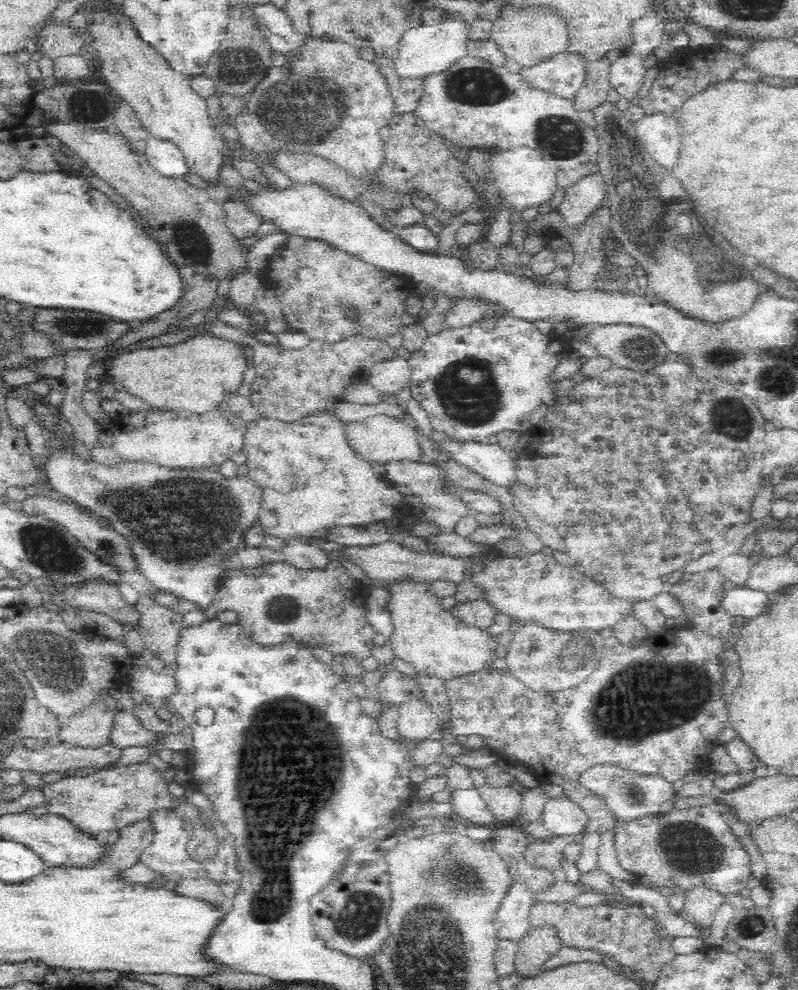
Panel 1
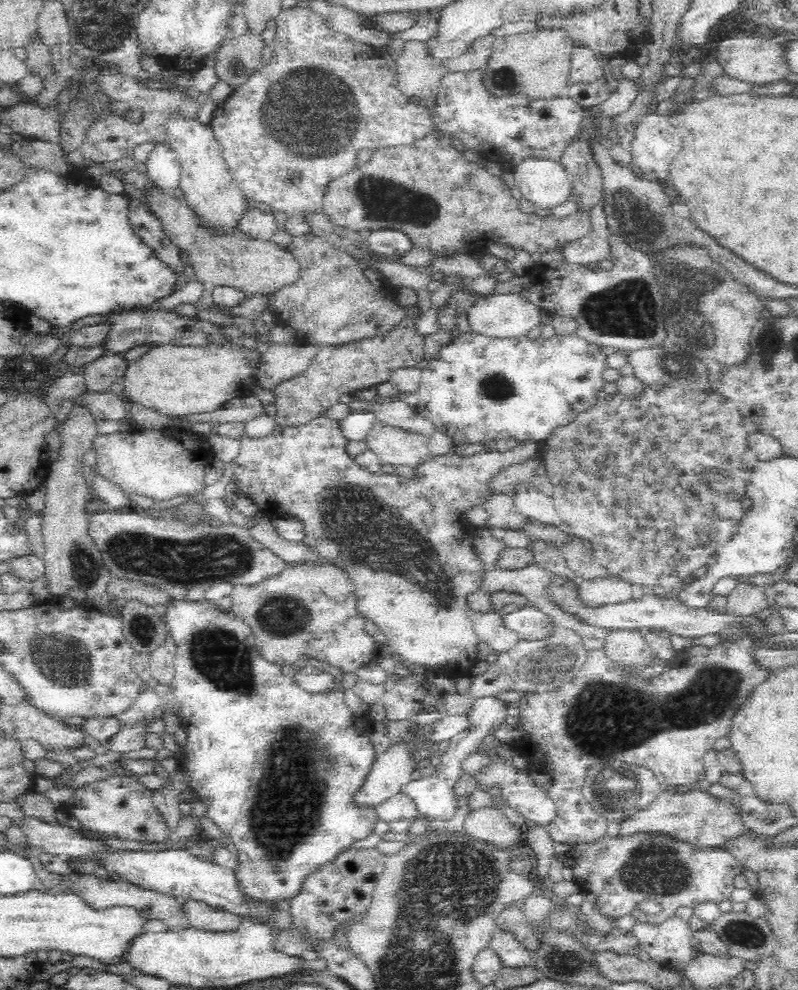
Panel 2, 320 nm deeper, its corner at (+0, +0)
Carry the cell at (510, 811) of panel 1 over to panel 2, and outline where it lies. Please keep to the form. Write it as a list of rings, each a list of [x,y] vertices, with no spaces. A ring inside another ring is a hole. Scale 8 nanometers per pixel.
[[[482,807],[470,810],[463,823],[463,832],[486,841],[500,854],[515,846],[519,830],[498,808]]]

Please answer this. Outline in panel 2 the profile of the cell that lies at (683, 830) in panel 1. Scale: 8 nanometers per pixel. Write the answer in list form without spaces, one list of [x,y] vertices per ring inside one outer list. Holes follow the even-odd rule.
[[[652,831],[618,834],[615,837],[607,834],[590,844],[577,844],[568,850],[564,865],[572,870],[573,880],[581,891],[598,895],[596,911],[614,922],[621,914],[630,913],[637,921],[650,924],[662,922],[666,917],[674,915],[680,907],[695,908],[703,902],[719,904],[723,900],[730,900],[730,894],[735,888],[734,876],[743,872],[742,864],[721,847],[692,844],[665,832]],[[646,900],[653,900],[659,904],[661,911],[656,914],[642,911],[638,906]]]

